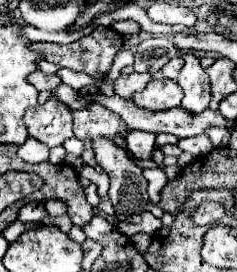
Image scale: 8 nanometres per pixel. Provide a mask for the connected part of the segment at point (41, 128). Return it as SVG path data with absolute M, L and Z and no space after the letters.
M54 98L30 108L24 114L24 124L28 134L48 148L62 146L68 138L74 138L72 110Z

